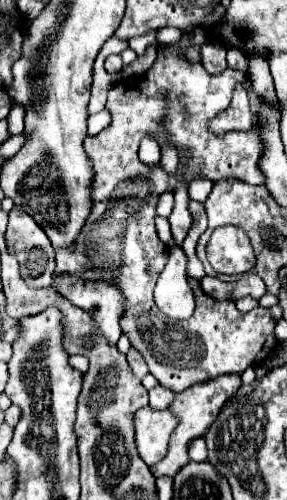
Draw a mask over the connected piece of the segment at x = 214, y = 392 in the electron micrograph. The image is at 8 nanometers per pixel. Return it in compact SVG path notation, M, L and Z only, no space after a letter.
M228 374L228 376L218 376L214 380L206 380L206 382L194 384L186 392L180 392L176 396L176 400L170 406L170 410L180 418L180 424L174 430L174 436L170 440L170 448L168 448L166 458L160 460L158 464L150 466L150 472L156 478L160 478L160 476L172 476L174 478L180 472L180 468L184 468L190 462L190 458L188 458L188 444L194 438L200 438L200 436L206 434L206 430L210 428L210 424L216 420L218 410L224 406L226 400L230 400L238 392L238 388L240 388L240 376Z

